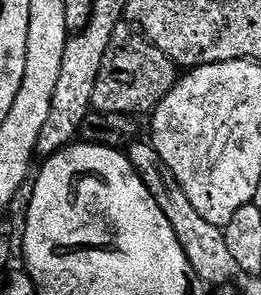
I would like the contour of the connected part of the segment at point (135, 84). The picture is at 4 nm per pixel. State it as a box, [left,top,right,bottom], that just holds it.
[92,24,177,115]

